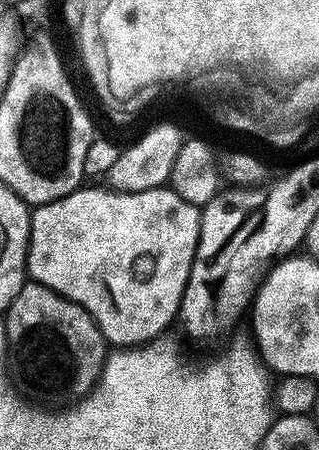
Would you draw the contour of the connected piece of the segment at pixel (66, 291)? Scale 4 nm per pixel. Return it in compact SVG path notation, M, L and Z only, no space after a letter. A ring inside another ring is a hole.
M84 185L74 190L69 196L58 198L52 202L46 202L44 206L36 206L31 210L31 239L27 245L27 274L30 281L39 282L42 286L49 287L61 297L71 302L76 302L81 308L85 308L91 314L91 319L99 325L99 331L103 333L108 343L115 348L139 348L144 344L150 344L167 330L170 322L174 323L179 317L179 305L185 292L185 284L191 275L193 260L199 244L199 233L201 232L200 207L194 206L185 200L176 190L160 188L156 190L131 192L116 190L103 186Z

